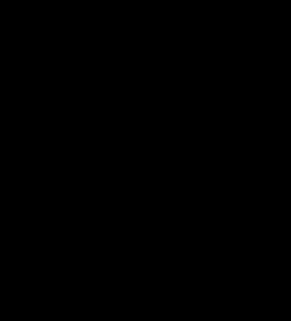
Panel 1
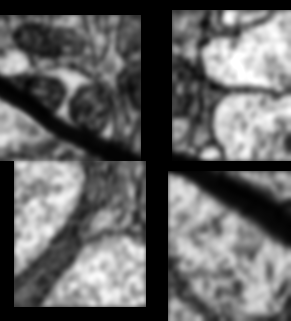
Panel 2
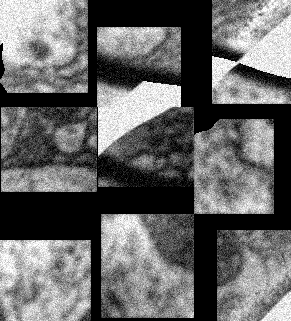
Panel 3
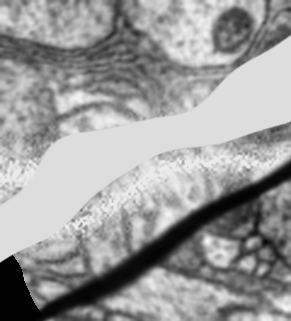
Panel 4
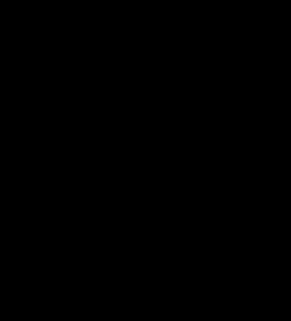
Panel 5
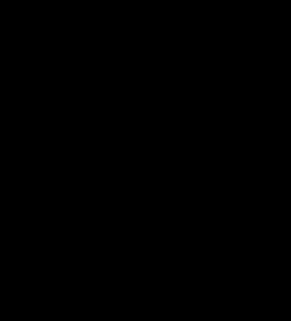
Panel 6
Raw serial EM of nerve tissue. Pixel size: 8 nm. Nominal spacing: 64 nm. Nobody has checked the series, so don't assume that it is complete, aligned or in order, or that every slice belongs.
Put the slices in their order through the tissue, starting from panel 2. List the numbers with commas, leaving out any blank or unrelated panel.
2, 3, 4

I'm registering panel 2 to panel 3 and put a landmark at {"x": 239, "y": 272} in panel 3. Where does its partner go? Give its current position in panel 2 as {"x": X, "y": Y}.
{"x": 59, "y": 86}

